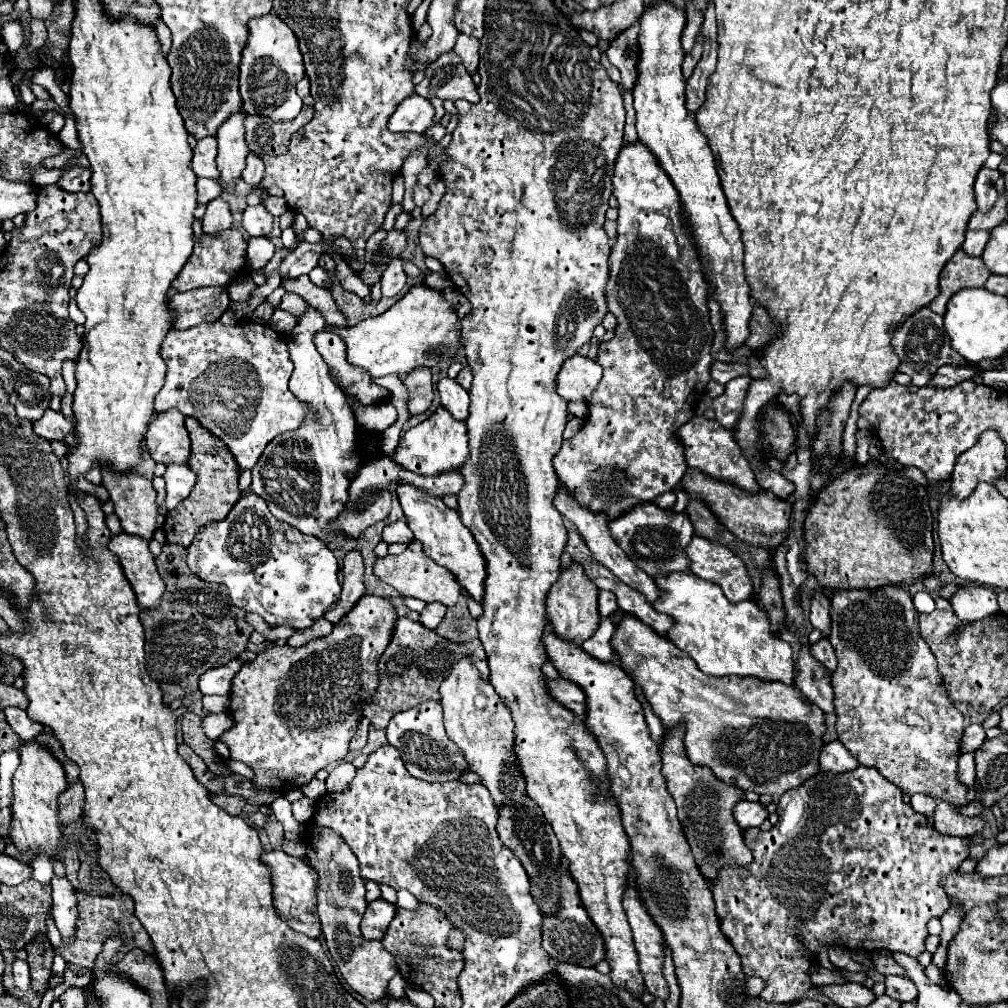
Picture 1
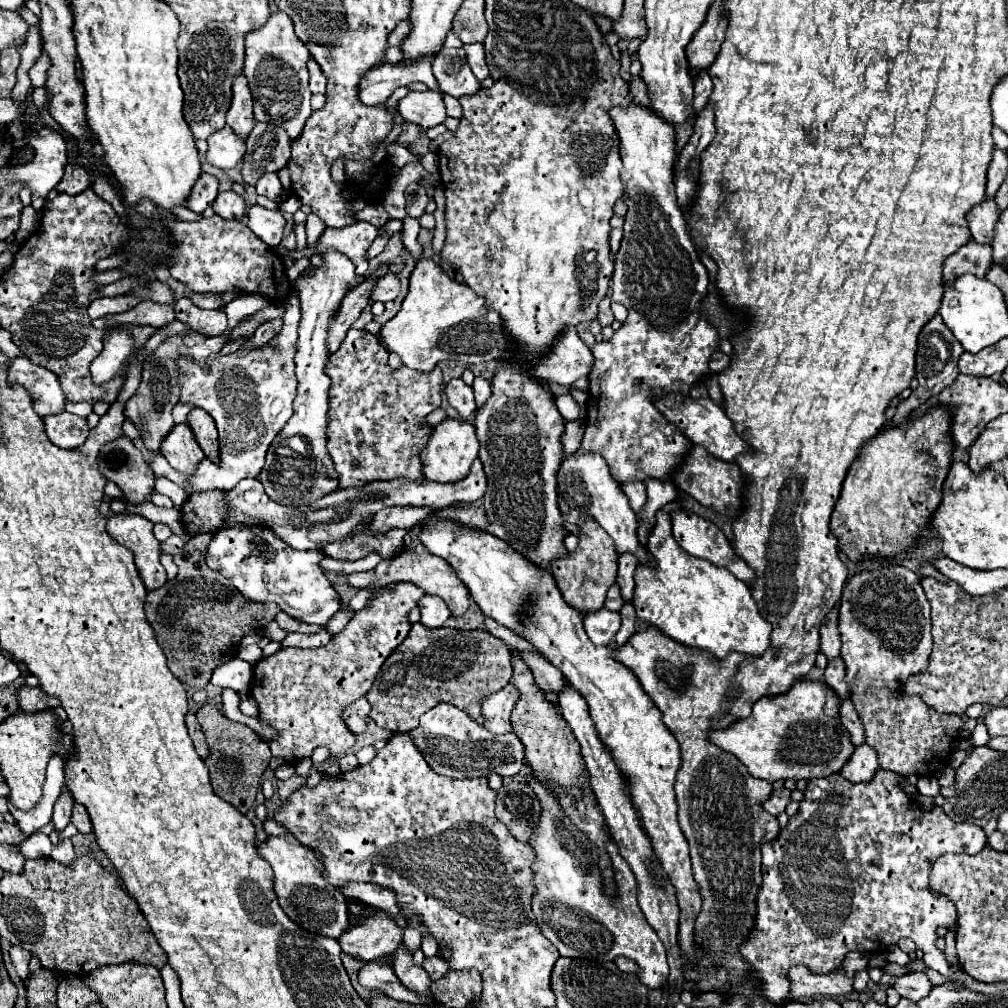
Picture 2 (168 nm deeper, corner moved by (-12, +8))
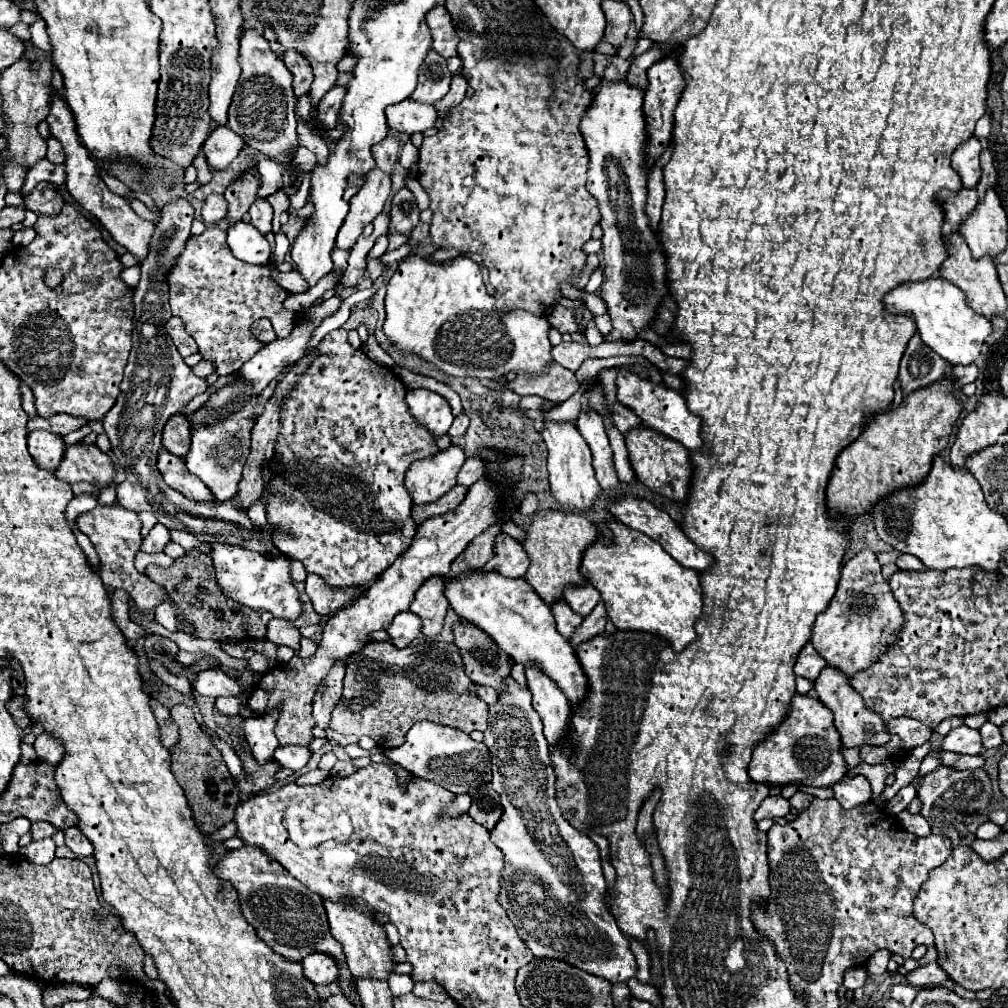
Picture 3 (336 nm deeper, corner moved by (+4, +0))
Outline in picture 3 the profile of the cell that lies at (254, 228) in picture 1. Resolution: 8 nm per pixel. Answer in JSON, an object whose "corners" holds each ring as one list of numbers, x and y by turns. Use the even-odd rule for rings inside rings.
{"corners":[[238,220,228,228,228,246,232,254,248,264,268,264,270,262,270,244,262,232,248,222]]}

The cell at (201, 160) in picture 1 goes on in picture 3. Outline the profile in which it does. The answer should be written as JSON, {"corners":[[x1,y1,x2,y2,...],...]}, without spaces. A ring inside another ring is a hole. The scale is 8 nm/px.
{"corners":[[218,126,206,138,202,154,206,156,210,170,224,170,230,166,230,162,238,156,242,148,244,140,236,132,232,132,228,126]]}

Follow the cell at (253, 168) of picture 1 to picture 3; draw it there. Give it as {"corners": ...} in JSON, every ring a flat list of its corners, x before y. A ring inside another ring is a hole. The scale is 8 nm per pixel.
{"corners":[[256,198,252,208,248,210,250,214,250,222,262,232,262,234,268,234,272,230,272,206,266,198]]}

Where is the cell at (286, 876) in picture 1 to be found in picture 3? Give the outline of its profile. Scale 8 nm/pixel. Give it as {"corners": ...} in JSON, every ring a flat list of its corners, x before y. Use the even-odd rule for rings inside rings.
{"corners":[[242,846,228,852,224,860,216,864,216,876,222,876,224,880,234,884,234,888,240,892,244,918,256,928,258,936,272,946,274,952,282,954,286,960,302,960,312,952,332,954,340,966,340,986,344,994,356,1006,360,1006,358,994,350,990,350,972,344,964,344,952,340,948,340,942,332,940,324,900,320,896,308,892,308,888,304,888,294,876,288,876,288,872,284,872,282,864,276,864,276,860,268,860,268,856,264,856,264,852,256,852,256,848]]}

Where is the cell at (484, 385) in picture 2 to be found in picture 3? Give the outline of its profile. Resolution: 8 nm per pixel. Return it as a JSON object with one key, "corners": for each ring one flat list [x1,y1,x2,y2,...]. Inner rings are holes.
{"corners":[[460,412,460,414,454,418,454,424,450,426,448,434,454,436,454,438,462,438,464,432,466,432,466,428,468,428,468,416,466,416,464,412]]}

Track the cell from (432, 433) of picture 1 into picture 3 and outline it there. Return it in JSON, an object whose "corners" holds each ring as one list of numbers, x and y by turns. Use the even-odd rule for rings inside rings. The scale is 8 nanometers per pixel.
{"corners":[[458,444,438,450,428,460,416,460,406,472,406,488,414,504,426,504,442,498,456,486,456,474,466,456]]}

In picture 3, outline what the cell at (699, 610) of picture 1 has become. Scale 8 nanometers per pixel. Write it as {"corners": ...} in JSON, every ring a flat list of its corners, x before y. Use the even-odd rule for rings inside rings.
{"corners":[[608,522,608,526,614,532,614,542,610,546,604,546,596,542,584,552,584,564,582,572,588,578,592,586,596,586,602,594,602,600,606,602,608,618,618,630,640,630,662,636,676,652,682,652,688,644,698,640,698,634,694,630,696,622,706,616,704,612,704,594,700,586,700,572,692,572,692,568,680,568,656,540,650,540,642,532,636,532,620,522]]}

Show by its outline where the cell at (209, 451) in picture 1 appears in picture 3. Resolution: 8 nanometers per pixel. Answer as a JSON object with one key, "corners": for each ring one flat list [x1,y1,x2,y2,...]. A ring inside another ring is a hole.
{"corners":[[174,414,172,420,168,420,162,434,162,446,180,458,186,456,190,448,190,424,184,414]]}

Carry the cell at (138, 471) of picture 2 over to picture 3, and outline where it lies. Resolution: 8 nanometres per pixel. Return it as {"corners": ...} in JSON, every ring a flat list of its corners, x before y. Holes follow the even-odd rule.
{"corners":[[68,446,60,468,56,468,56,476,68,484,88,482,96,488,106,488,114,484,116,466,96,446]]}

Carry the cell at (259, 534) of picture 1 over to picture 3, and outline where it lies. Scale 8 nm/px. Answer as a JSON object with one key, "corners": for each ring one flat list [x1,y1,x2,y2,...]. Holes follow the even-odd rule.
{"corners":[[210,544,210,554,216,582,220,584,224,596,230,596,238,604,244,604,252,610,266,610,274,618,298,620,302,616,300,592,290,578,290,558,286,556,264,556,242,546,228,544]]}

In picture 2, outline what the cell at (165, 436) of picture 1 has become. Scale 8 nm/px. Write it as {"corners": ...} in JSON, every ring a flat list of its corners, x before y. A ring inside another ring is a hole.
{"corners":[[186,424,172,428,172,432,164,438,162,454,170,462,170,466,182,474,194,474,196,466,206,458]]}

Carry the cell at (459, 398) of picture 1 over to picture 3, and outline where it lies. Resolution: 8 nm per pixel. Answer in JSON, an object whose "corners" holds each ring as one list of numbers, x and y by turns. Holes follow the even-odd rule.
{"corners":[[414,388,408,390,406,402,410,406,410,414,436,436,444,436,452,426,452,408,444,396,426,388]]}

